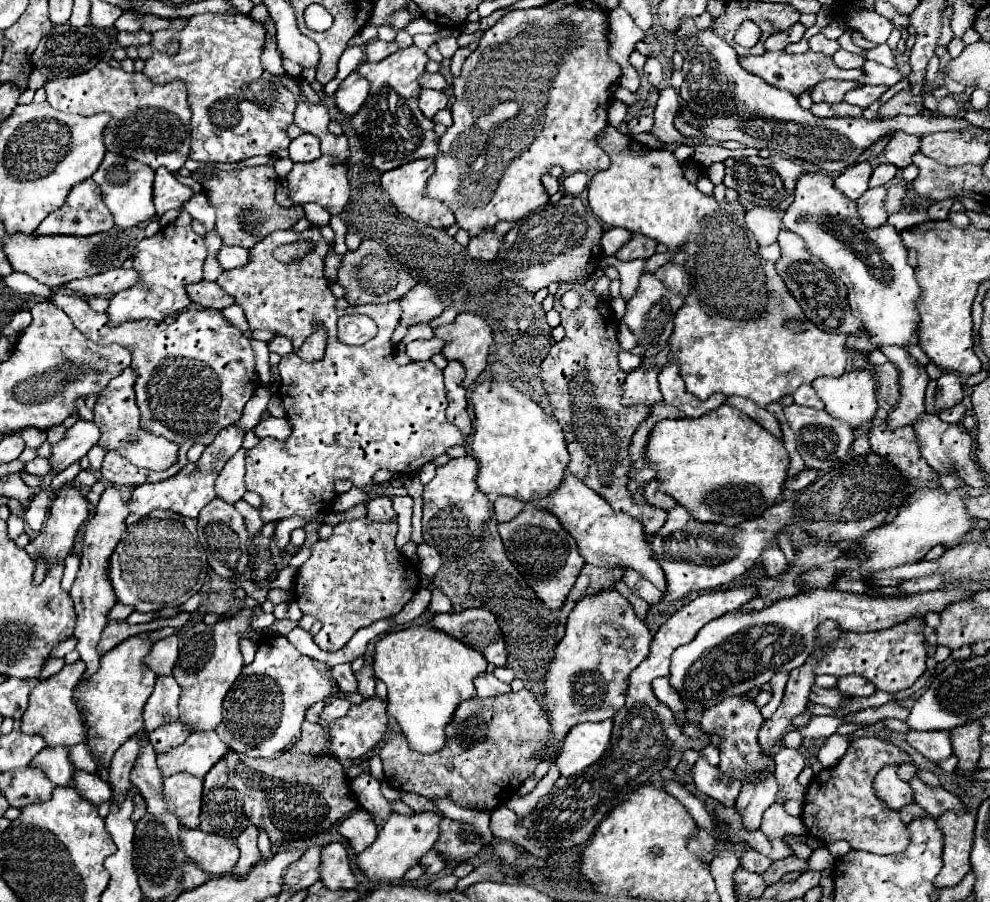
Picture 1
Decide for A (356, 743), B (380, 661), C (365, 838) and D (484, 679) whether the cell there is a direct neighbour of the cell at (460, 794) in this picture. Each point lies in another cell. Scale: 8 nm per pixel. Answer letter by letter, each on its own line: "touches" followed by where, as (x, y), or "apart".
A: touches (384, 735)
B: touches (444, 732)
C: apart
D: touches (493, 696)

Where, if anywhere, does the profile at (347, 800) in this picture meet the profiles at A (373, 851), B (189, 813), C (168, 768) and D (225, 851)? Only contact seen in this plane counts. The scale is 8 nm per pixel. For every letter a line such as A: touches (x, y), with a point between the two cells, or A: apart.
A: apart
B: touches (201, 801)
C: touches (215, 762)
D: touches (216, 832)

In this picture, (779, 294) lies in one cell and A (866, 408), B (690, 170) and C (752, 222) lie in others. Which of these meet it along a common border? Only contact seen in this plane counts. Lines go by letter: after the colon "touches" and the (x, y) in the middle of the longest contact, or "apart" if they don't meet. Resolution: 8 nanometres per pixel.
A: touches (830, 375)
B: touches (686, 178)
C: touches (750, 229)

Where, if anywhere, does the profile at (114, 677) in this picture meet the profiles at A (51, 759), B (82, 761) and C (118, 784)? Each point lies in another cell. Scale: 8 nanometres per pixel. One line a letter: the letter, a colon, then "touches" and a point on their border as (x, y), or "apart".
A: apart
B: touches (93, 753)
C: touches (122, 744)

